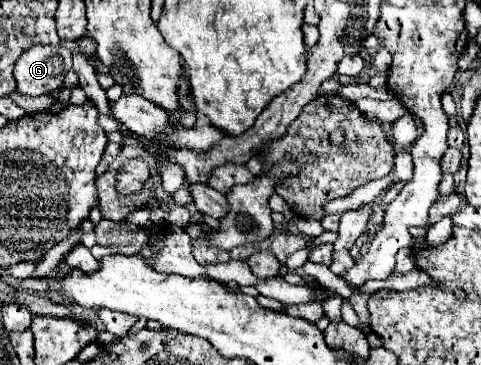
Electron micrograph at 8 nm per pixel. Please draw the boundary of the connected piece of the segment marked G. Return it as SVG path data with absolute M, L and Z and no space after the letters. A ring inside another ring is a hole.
M32 46L16 62L18 92L42 96L56 90L72 68L72 52L64 46Z

